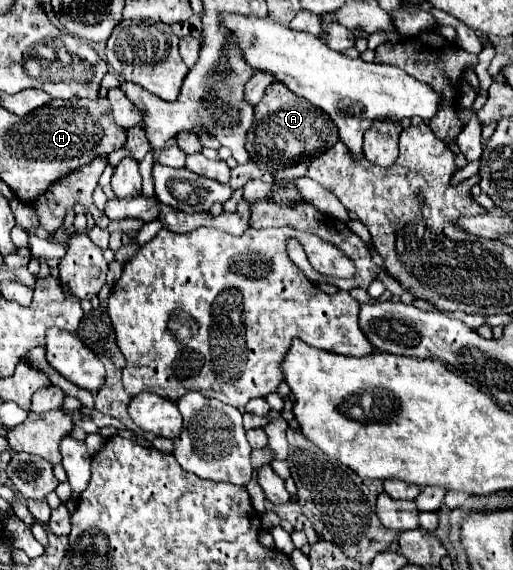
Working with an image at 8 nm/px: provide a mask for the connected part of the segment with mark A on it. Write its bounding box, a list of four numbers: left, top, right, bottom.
[246,82,340,172]

